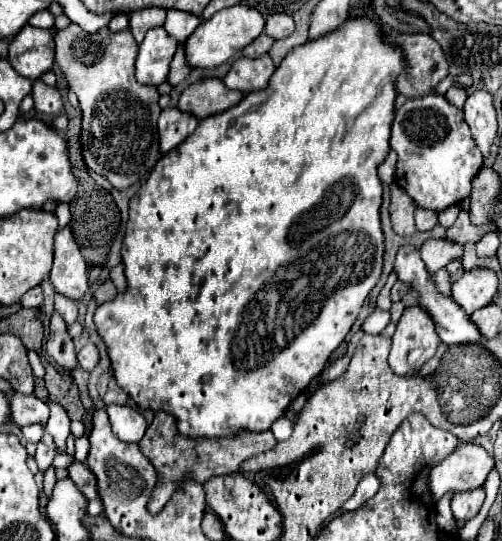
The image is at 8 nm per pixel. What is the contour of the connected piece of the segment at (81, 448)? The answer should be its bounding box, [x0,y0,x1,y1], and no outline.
[73,437,89,463]

